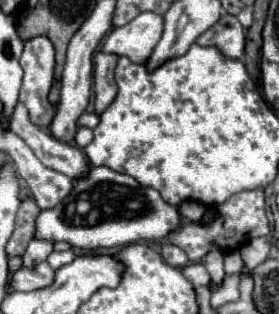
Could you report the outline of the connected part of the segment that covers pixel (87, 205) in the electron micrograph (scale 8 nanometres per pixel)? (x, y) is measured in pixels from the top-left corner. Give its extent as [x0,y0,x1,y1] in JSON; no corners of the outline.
[35,166,181,250]

